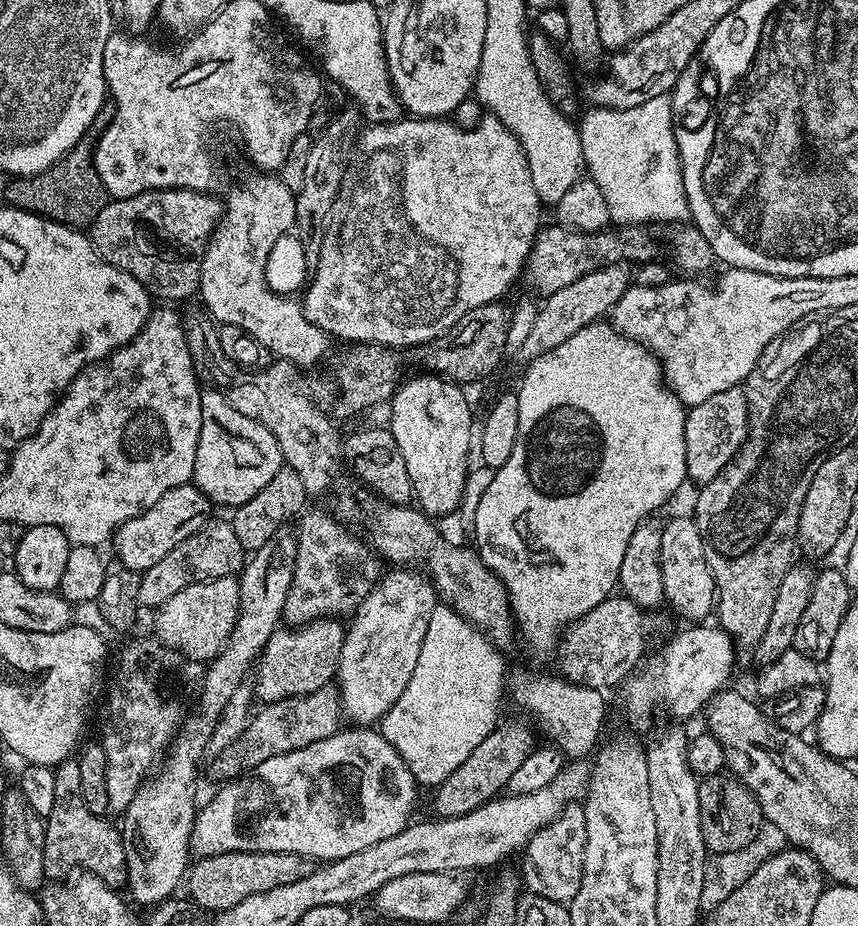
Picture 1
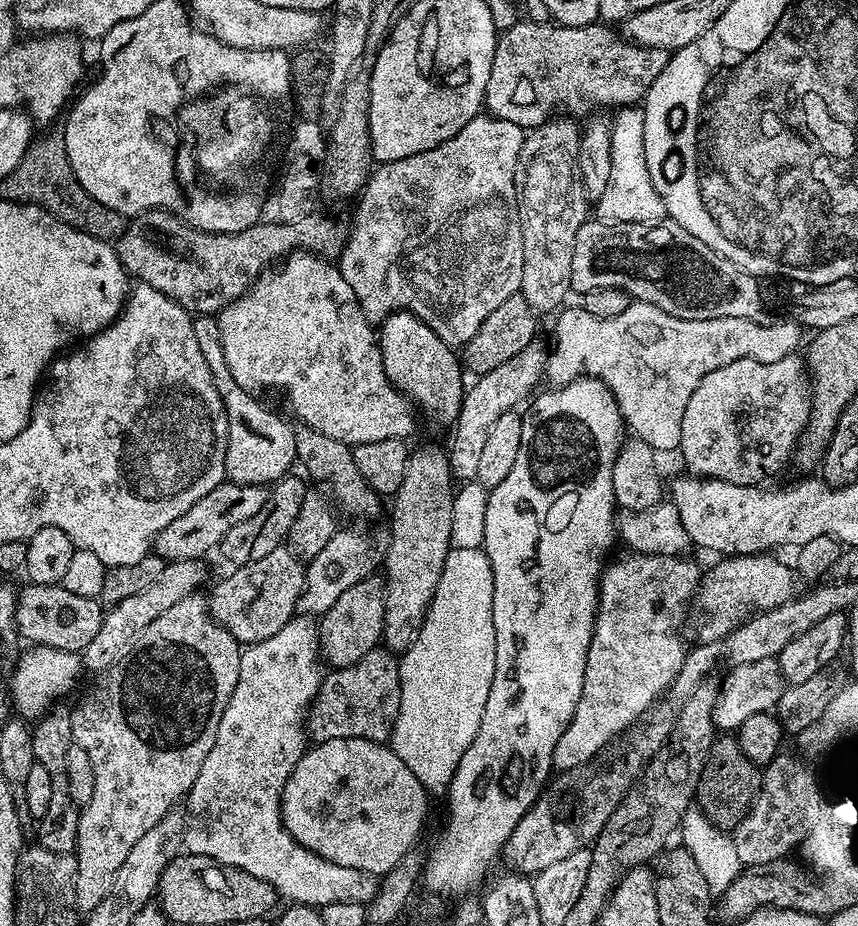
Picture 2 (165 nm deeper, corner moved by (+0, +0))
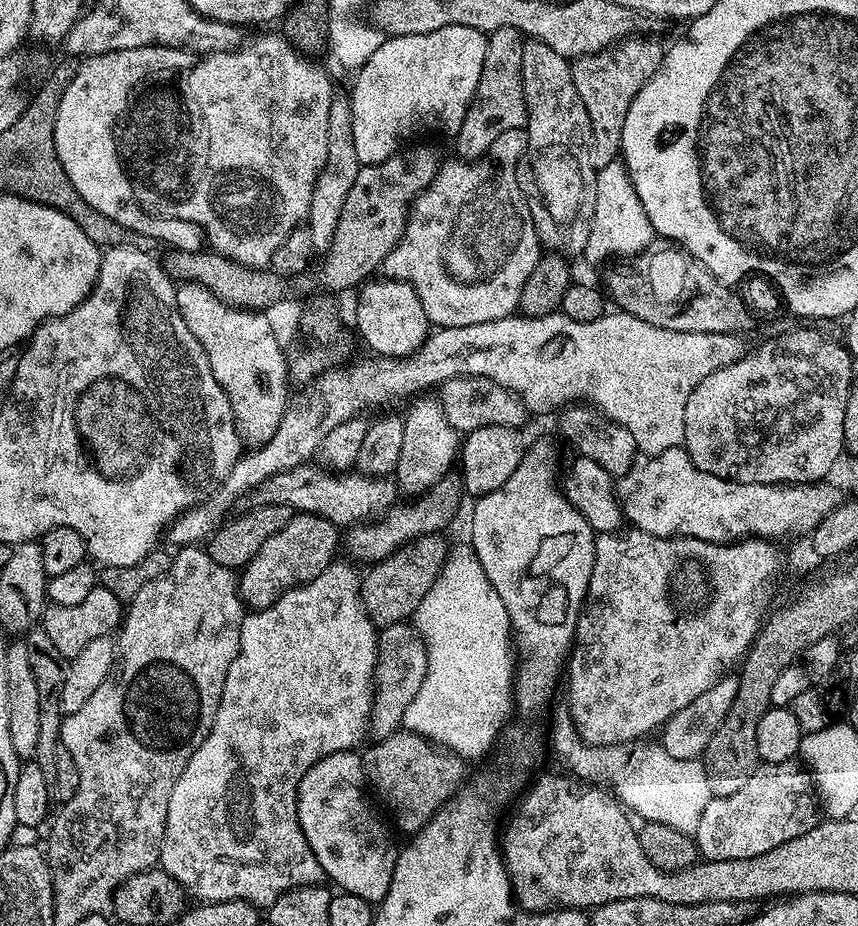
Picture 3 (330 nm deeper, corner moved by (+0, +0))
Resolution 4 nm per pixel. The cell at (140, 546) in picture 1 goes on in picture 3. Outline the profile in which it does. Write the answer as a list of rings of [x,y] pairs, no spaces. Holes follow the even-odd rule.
[[[316,462],[299,464],[288,472],[274,474],[255,489],[255,499],[261,504],[289,504],[297,513],[310,512],[337,526],[355,526],[378,521],[397,503],[398,485],[395,479],[365,476],[359,470],[333,472]]]

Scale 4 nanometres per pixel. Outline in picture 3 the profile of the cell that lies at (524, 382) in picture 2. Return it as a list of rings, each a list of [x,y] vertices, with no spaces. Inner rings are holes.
[[[451,472],[441,478],[435,487],[419,495],[415,503],[398,502],[392,506],[386,516],[375,522],[365,522],[349,529],[345,547],[354,555],[363,558],[366,564],[373,564],[384,560],[397,551],[402,545],[416,540],[420,536],[437,535],[453,520],[460,502],[464,499],[463,482],[459,473]]]

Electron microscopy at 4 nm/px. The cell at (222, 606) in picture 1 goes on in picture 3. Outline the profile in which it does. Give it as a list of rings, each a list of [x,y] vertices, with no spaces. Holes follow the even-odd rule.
[[[310,512],[293,515],[292,520],[286,522],[286,526],[278,530],[278,534],[274,534],[274,538],[266,538],[262,550],[258,550],[258,554],[254,554],[252,561],[239,573],[241,600],[252,610],[269,608],[279,596],[286,594],[291,588],[318,578],[318,574],[322,574],[322,570],[329,568],[337,559],[336,547],[341,547],[342,536],[336,532],[339,532],[337,525],[331,524],[329,520],[321,516],[313,516]]]

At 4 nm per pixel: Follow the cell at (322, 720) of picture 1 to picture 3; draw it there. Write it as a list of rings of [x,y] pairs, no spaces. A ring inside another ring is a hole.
[[[411,623],[392,624],[379,633],[380,649],[376,659],[376,679],[372,697],[372,722],[370,736],[373,741],[390,738],[401,731],[406,706],[414,702],[414,694],[422,690],[428,665],[428,647]]]

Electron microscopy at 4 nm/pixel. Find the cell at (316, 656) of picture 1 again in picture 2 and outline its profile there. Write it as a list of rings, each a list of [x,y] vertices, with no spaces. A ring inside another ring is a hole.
[[[373,574],[339,595],[334,606],[318,620],[320,655],[329,669],[345,668],[370,654],[384,634],[384,580]]]

